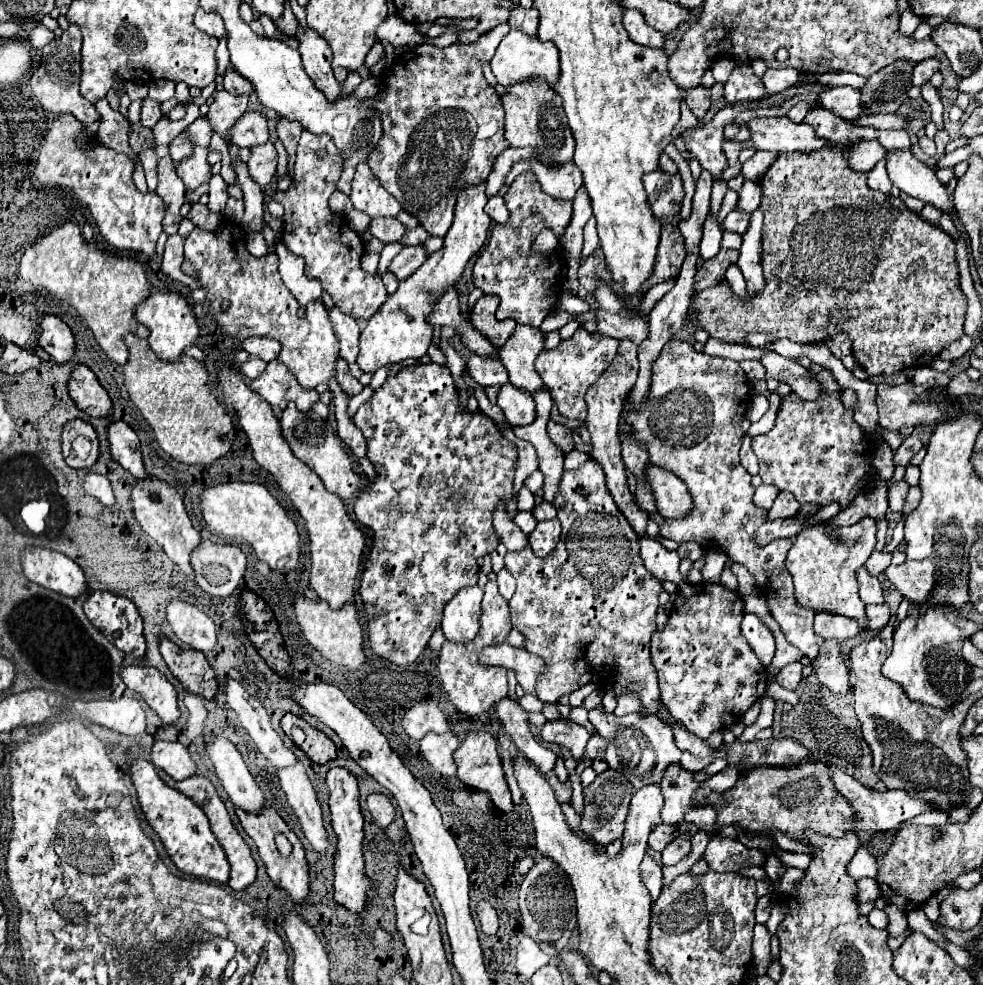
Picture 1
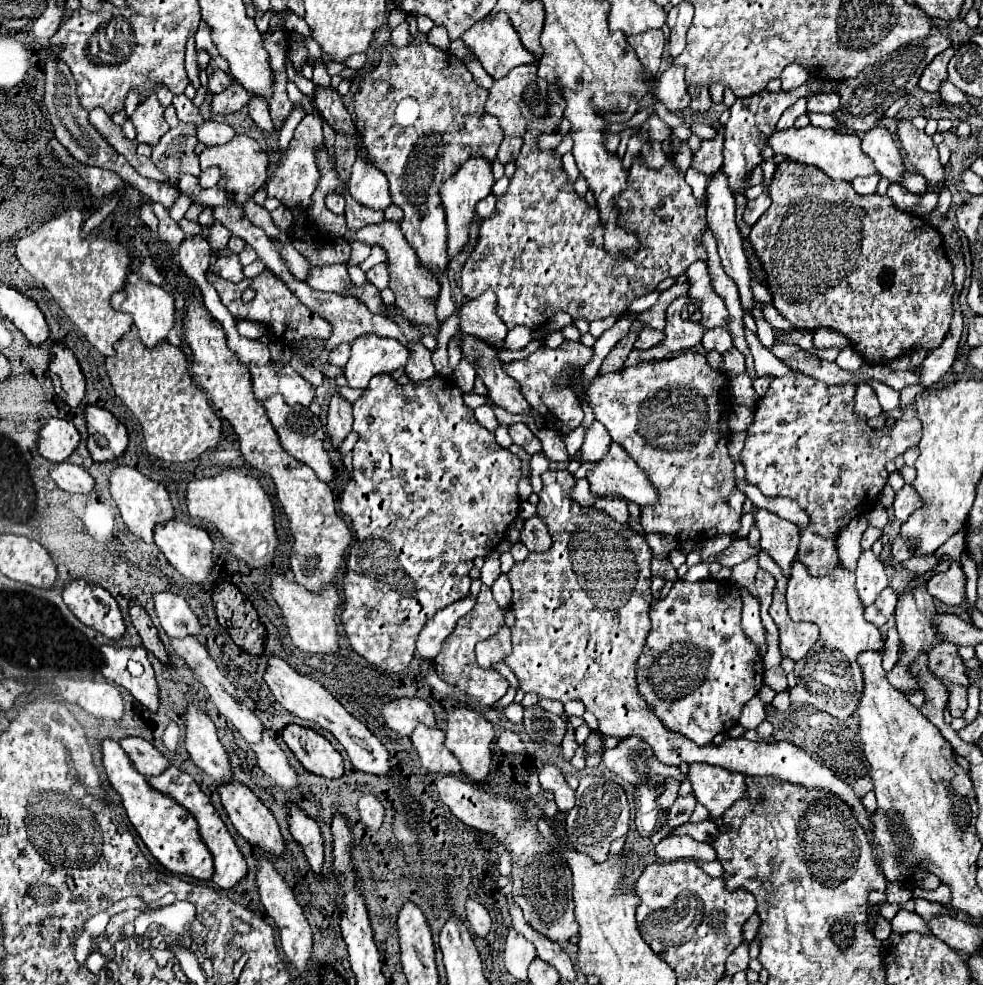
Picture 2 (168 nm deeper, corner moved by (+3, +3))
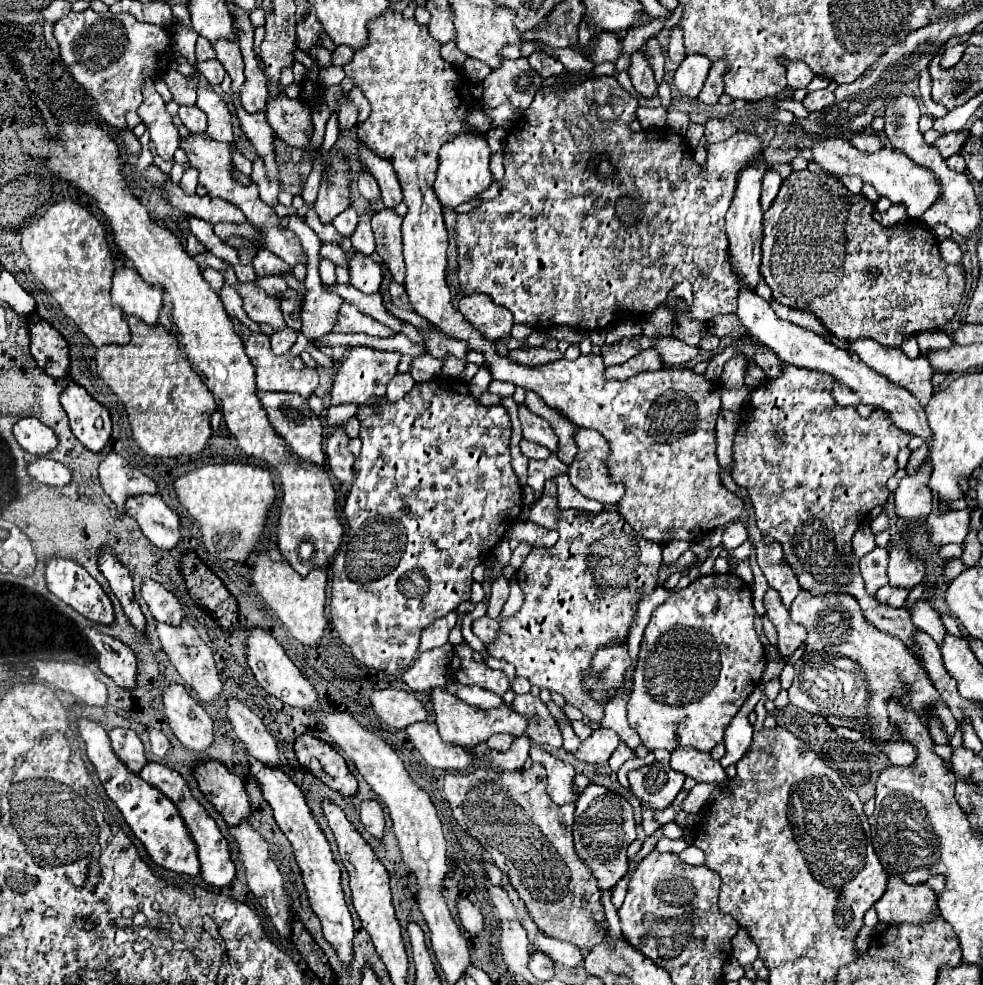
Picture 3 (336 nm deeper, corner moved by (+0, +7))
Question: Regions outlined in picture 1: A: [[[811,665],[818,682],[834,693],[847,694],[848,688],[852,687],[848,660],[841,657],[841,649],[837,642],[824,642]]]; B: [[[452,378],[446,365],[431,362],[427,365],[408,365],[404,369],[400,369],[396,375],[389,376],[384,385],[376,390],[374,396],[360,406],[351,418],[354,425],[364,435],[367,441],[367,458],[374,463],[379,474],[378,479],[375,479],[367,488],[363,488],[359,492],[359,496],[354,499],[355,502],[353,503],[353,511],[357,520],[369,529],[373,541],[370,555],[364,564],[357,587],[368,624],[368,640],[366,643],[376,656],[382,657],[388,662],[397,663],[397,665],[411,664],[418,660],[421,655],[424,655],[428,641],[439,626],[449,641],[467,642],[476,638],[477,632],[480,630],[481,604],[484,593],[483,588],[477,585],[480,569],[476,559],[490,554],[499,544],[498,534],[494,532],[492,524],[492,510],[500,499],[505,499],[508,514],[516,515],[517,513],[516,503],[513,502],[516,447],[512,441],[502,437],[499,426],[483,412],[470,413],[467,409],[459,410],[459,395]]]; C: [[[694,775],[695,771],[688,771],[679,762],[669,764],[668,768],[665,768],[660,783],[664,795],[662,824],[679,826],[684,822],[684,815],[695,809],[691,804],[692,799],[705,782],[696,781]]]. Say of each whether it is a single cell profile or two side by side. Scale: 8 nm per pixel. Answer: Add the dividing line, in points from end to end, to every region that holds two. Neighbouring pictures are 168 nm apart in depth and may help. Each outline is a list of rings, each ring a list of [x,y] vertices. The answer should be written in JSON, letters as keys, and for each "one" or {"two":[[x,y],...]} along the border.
{"A":"one","B":{"two":[[476,585],[464,586],[443,607],[440,620],[441,625]]},"C":"one"}

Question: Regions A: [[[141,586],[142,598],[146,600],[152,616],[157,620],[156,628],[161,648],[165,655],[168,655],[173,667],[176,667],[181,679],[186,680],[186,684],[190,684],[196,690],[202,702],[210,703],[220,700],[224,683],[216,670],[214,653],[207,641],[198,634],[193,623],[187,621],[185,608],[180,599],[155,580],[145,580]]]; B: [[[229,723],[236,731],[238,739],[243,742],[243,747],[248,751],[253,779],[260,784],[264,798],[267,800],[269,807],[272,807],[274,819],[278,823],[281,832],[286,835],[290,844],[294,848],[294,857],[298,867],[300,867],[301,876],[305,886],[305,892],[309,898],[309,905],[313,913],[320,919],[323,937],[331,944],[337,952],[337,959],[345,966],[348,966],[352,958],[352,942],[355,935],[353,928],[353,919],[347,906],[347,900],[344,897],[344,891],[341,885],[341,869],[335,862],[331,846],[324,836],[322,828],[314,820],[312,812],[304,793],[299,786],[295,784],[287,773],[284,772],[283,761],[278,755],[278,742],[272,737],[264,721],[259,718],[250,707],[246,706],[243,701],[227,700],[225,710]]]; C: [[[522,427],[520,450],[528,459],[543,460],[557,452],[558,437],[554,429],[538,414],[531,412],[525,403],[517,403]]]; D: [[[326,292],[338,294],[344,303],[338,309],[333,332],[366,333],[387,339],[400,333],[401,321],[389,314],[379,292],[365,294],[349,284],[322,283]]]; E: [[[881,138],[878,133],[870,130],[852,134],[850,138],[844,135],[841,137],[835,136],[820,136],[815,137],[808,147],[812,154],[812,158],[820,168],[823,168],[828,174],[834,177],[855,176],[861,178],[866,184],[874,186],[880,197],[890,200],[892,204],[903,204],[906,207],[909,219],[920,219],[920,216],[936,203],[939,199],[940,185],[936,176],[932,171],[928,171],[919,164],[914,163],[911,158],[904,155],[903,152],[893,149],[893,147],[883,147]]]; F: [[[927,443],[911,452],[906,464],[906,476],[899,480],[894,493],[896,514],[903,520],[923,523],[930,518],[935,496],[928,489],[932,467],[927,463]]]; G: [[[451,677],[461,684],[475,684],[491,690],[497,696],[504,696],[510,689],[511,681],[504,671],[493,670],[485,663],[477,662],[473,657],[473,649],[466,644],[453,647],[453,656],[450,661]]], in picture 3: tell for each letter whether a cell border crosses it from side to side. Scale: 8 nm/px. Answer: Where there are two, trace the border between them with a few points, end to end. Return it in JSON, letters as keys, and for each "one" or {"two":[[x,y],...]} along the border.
{"A":{"two":[[186,621],[184,620],[177,625],[157,623]]},"B":{"two":[[249,757],[253,756],[271,767],[281,768]]},"C":{"two":[[522,437],[541,443],[551,452]]},"D":{"two":[[344,302],[355,305],[363,313],[387,325],[395,332]]},"E":{"two":[[849,138],[848,141],[853,146],[866,152],[876,151],[882,146]]},"F":{"two":[[925,458],[914,474],[906,475]]},"G":"one"}

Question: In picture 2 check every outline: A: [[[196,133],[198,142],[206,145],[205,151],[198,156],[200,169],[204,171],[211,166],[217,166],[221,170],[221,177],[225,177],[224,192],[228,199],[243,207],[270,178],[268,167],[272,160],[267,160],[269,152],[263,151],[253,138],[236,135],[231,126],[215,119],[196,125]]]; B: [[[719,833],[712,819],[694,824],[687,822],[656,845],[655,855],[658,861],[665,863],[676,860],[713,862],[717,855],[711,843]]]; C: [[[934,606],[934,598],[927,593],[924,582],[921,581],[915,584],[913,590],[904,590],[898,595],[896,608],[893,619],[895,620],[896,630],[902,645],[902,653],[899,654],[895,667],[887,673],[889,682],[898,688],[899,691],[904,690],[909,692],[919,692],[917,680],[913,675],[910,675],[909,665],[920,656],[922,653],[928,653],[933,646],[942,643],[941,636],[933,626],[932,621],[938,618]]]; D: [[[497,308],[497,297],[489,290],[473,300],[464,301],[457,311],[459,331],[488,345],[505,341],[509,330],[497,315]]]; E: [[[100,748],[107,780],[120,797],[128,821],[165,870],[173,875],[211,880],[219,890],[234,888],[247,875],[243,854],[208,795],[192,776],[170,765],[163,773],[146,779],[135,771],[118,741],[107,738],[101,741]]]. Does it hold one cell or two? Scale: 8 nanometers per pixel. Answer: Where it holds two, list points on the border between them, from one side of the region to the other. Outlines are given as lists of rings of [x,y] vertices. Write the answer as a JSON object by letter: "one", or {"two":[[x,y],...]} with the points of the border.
{"A":{"two":[[236,135],[233,135],[225,143],[206,146]]},"B":{"two":[[671,834],[688,834],[699,841],[706,841],[710,844]]},"C":"one","D":"one","E":{"two":[[148,779],[152,787],[180,804],[196,821],[200,840],[212,858],[210,879]]}}

